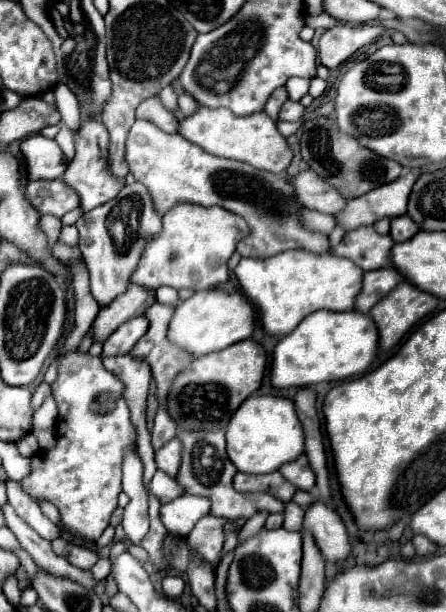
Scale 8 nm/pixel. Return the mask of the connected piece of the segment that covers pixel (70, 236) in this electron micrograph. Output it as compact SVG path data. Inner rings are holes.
M75 225L63 227L59 239L61 239L63 243L67 243L67 245L77 245L77 241L79 241L79 231L77 231L77 227L75 227Z

